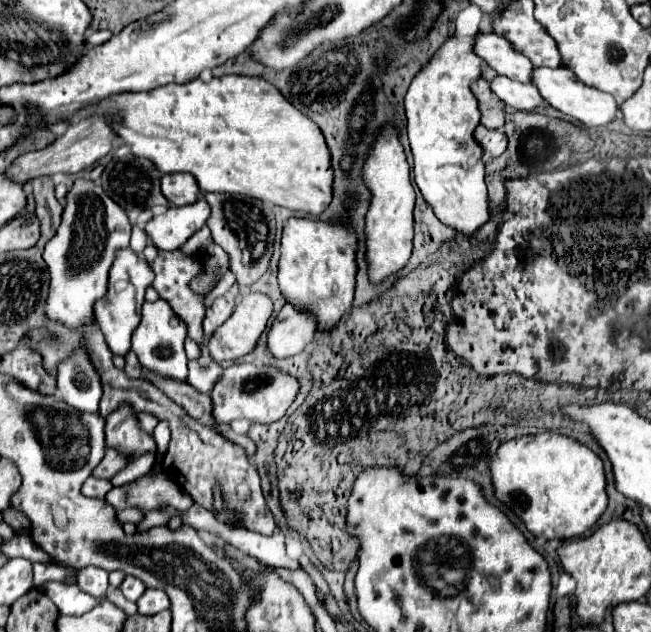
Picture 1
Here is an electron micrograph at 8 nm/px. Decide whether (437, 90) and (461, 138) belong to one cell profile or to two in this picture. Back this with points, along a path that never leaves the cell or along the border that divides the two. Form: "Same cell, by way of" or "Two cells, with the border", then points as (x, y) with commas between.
Same cell, by way of (428, 115), (460, 136)

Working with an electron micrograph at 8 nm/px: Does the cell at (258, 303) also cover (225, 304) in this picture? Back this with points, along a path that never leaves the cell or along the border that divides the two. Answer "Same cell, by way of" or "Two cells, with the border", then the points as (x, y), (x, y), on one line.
Two cells, with the border (206, 342), (230, 318), (240, 296)

